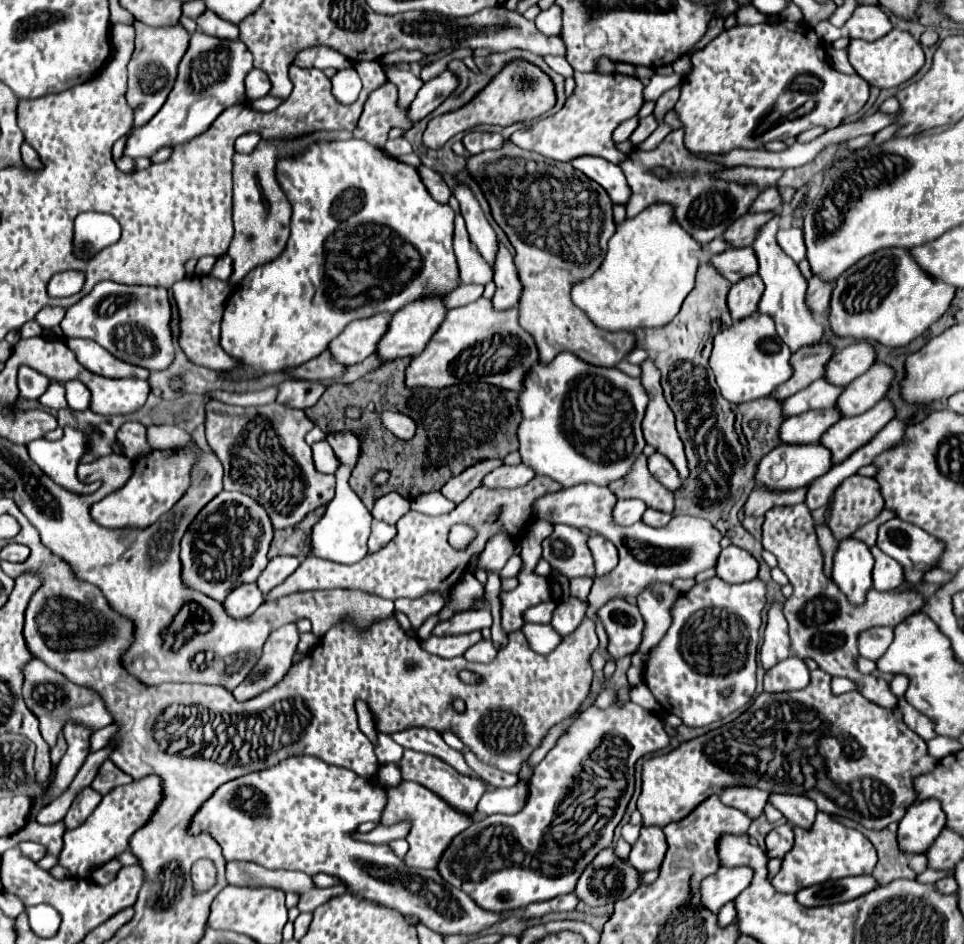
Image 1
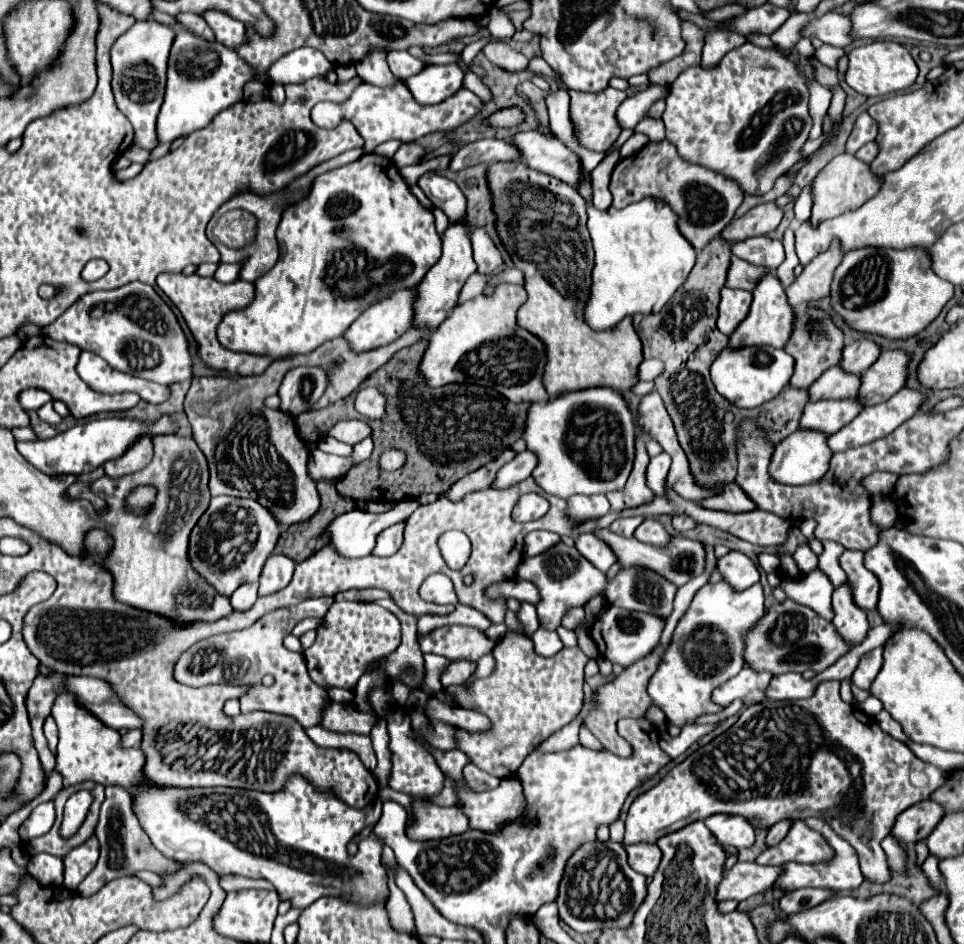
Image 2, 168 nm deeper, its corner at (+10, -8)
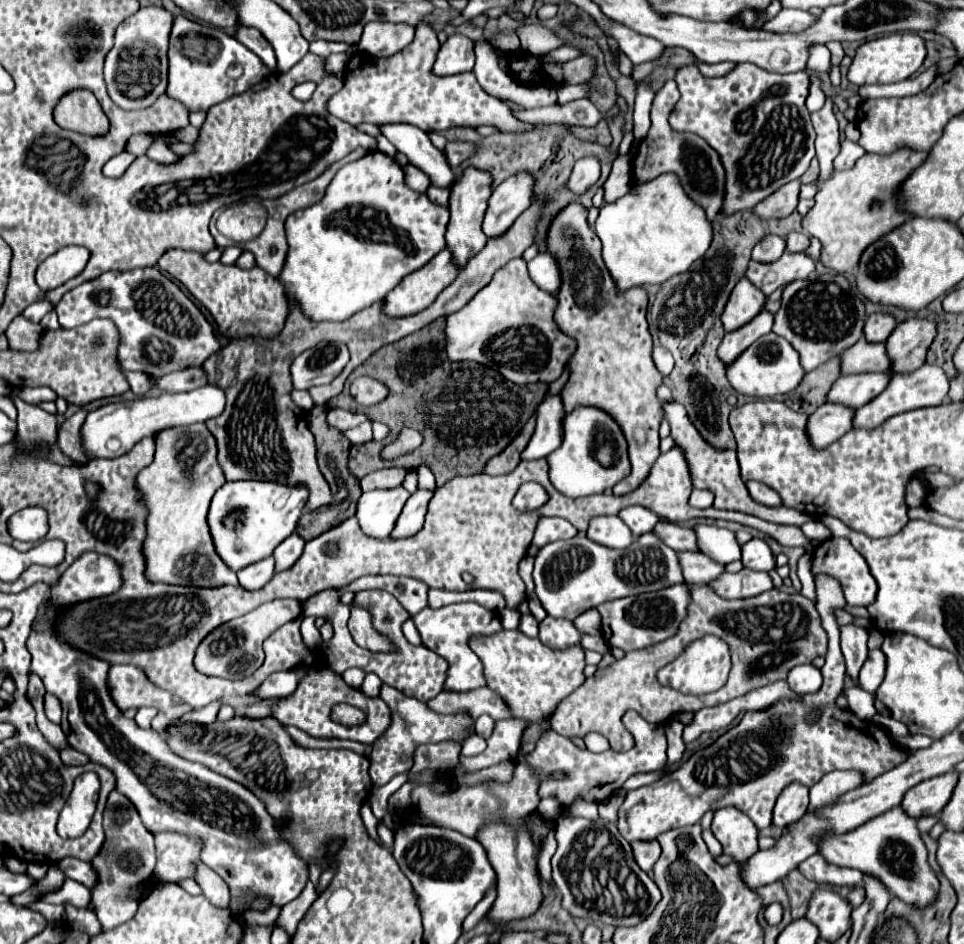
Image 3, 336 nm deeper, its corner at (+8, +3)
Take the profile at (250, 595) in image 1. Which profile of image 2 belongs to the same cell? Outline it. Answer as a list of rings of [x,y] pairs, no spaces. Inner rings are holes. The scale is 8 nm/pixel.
[[[257,582],[255,584],[243,584],[243,586],[239,586],[231,594],[229,600],[231,600],[233,610],[237,610],[237,612],[249,610],[255,604],[255,600],[257,600]]]

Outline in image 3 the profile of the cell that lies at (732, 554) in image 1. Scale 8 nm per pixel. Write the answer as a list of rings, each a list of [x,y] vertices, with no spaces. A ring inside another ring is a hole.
[[[751,539],[743,545],[743,565],[753,571],[771,571],[775,569],[775,555],[763,539]]]

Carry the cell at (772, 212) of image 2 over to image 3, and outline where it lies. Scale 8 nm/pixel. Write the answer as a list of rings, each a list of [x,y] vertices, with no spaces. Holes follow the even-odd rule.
[[[793,181],[789,185],[783,185],[777,193],[773,193],[769,199],[761,201],[753,211],[759,217],[765,219],[779,219],[787,217],[797,209],[799,203],[799,191],[801,191],[801,181]]]

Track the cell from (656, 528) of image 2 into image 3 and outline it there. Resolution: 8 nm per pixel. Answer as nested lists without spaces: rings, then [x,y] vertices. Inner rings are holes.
[[[657,523],[653,531],[675,551],[699,551],[697,535],[691,527],[681,527],[677,523]]]

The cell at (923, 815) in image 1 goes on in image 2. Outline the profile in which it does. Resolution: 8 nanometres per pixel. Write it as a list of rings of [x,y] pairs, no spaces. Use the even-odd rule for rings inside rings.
[[[923,800],[897,816],[891,828],[891,836],[903,846],[917,844],[931,834],[931,830],[939,824],[943,814],[945,812],[941,804],[933,800]]]

